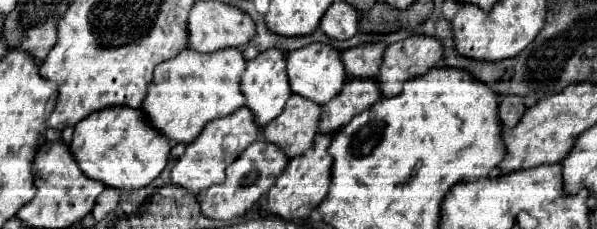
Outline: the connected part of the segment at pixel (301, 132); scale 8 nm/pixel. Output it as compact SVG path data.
M293 94L285 110L263 128L263 138L281 146L293 158L311 148L319 130L321 106L309 98Z

